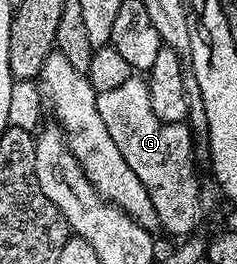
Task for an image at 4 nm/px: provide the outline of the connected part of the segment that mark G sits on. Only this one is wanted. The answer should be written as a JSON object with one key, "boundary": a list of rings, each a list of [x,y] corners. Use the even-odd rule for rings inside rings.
{"boundary":[[[133,77],[124,81],[117,89],[101,91],[97,94],[97,113],[101,113],[101,121],[105,121],[105,129],[109,129],[109,137],[113,137],[113,145],[121,149],[121,157],[129,164],[129,169],[137,173],[141,185],[149,193],[153,201],[153,209],[157,209],[160,228],[171,235],[187,237],[196,229],[199,223],[199,210],[203,203],[199,200],[199,175],[195,172],[195,144],[192,130],[186,122],[170,123],[157,117],[153,104],[149,99],[147,80],[143,77]]]}

